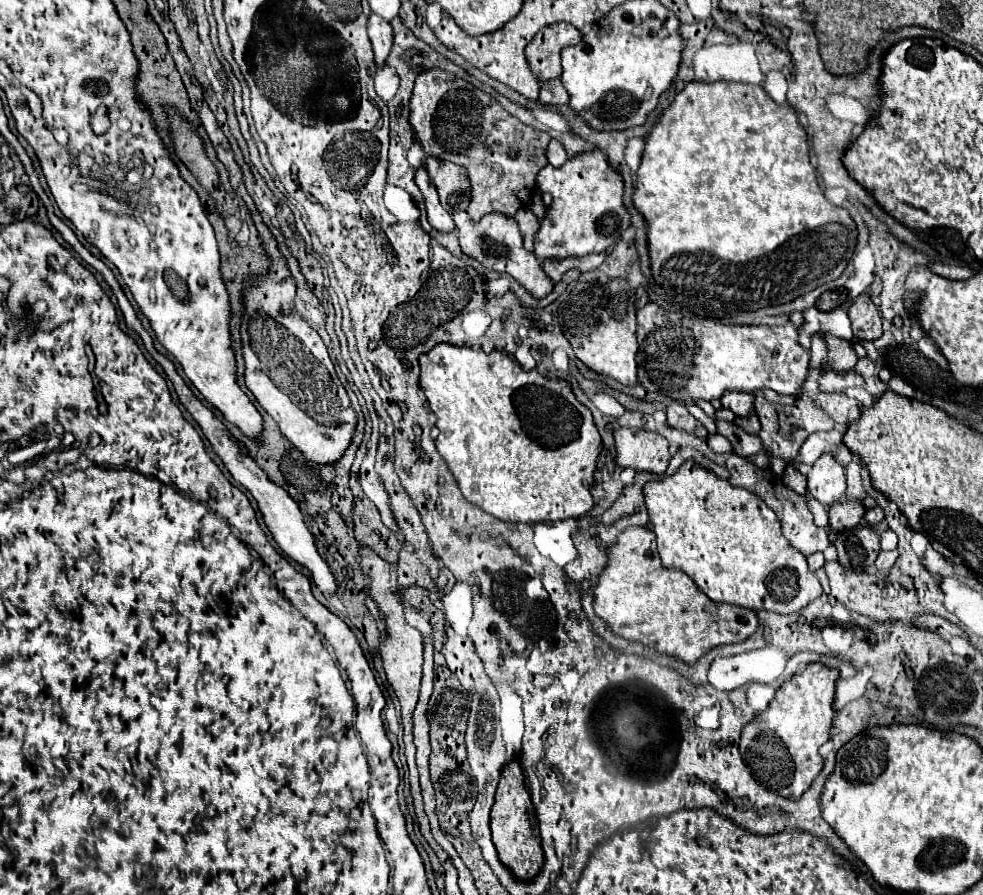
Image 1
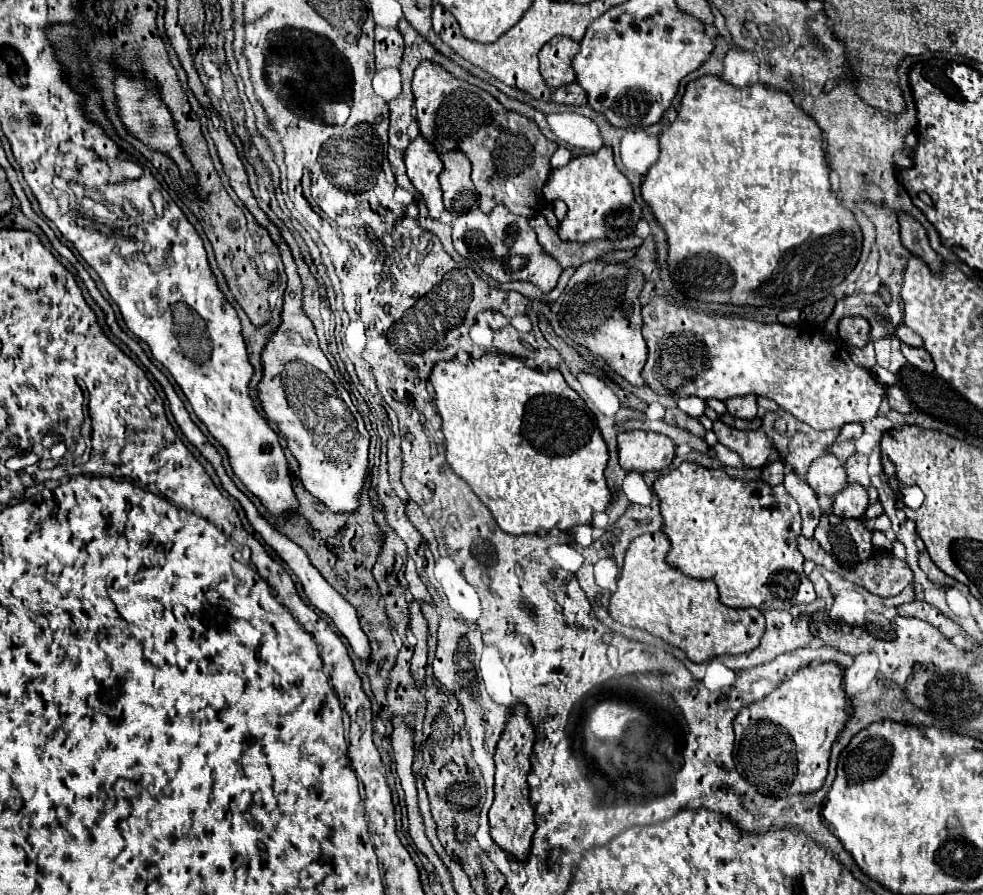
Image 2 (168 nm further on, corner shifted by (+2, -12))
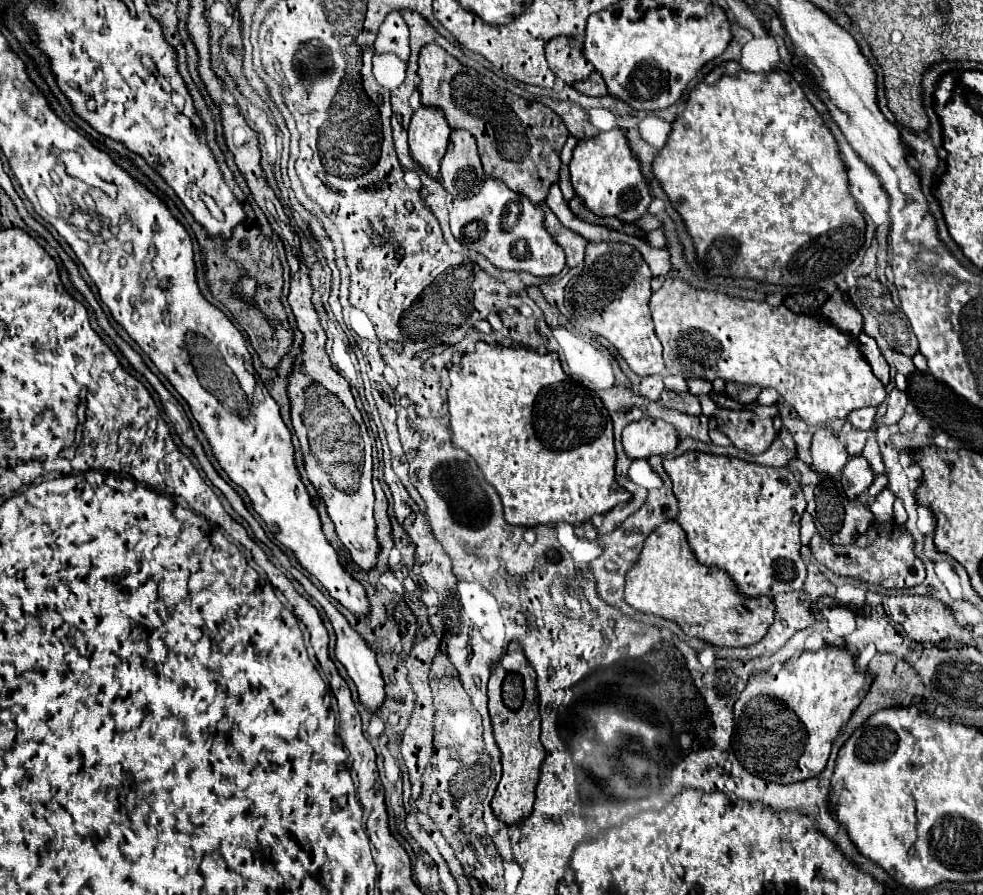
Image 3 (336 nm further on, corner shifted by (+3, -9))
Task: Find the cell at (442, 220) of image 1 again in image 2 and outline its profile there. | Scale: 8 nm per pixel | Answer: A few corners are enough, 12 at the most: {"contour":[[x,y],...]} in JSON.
{"contour":[[418,136],[406,150],[408,178],[428,214],[444,212],[440,156]]}

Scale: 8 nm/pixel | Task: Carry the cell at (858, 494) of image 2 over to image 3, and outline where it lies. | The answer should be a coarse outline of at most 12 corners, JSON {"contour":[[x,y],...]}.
{"contour":[[855,455],[841,471],[847,497],[859,497],[873,471],[863,455]]}

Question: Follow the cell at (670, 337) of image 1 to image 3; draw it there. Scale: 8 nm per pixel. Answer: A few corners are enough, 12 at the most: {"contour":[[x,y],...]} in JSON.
{"contour":[[667,277],[669,373],[773,387],[807,425],[887,395],[821,315]]}

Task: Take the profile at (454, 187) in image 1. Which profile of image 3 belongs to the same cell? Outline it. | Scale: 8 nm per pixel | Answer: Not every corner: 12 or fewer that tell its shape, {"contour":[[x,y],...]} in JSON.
{"contour":[[453,129],[441,183],[453,197],[485,181],[475,137]]}

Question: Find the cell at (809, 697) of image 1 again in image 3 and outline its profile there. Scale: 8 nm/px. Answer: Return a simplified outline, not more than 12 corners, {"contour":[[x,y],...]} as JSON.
{"contour":[[849,649],[753,673],[733,751],[771,783],[817,777],[873,675]]}

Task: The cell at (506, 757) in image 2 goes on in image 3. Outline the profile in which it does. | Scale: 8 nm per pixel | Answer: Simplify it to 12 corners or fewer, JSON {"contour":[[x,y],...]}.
{"contour":[[511,641],[489,677],[507,825],[535,801],[545,759],[537,675]]}

